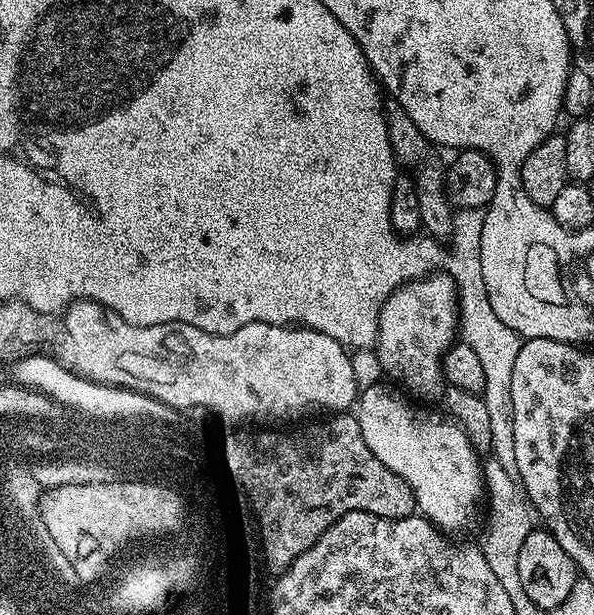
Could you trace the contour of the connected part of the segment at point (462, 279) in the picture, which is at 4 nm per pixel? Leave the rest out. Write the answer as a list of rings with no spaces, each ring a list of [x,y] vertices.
[[[482,208],[456,209],[451,219],[451,248],[442,251],[439,262],[442,271],[455,280],[460,307],[460,335],[462,341],[477,353],[483,372],[489,372],[489,362],[493,366],[509,368],[511,360],[516,360],[522,339],[506,326],[494,313],[485,291],[485,278],[481,271],[481,231],[485,210]]]

